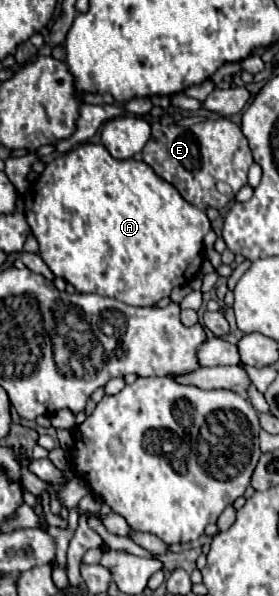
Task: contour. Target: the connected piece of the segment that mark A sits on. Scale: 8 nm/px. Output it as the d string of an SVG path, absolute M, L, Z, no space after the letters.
M81 144L75 150L71 150L69 154L55 158L55 162L51 166L47 166L43 170L43 174L39 176L39 180L31 186L31 190L25 196L25 218L27 224L31 226L33 236L39 242L41 248L41 258L43 262L53 270L55 276L65 278L69 284L73 284L77 288L77 292L85 292L85 294L99 294L99 296L109 296L115 300L121 300L129 306L153 306L155 302L159 302L161 298L169 296L173 290L173 282L175 284L185 284L187 280L191 280L201 266L201 250L203 250L203 236L211 230L211 222L207 218L207 214L199 208L195 208L193 204L189 204L187 200L181 198L181 194L167 184L165 180L161 180L145 162L137 162L137 160L115 160L107 148L103 144Z

